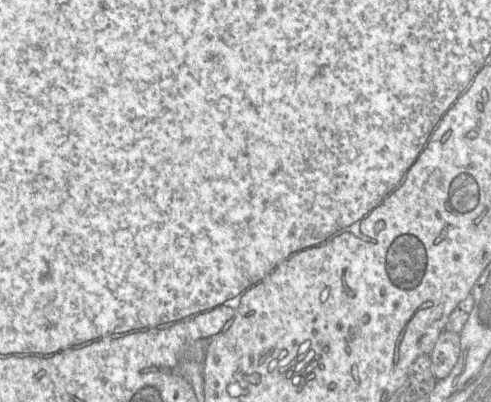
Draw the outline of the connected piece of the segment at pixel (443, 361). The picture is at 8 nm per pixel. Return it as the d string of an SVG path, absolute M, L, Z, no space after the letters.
M443 330L430 352L436 382L450 374L459 355L460 336L454 332Z

